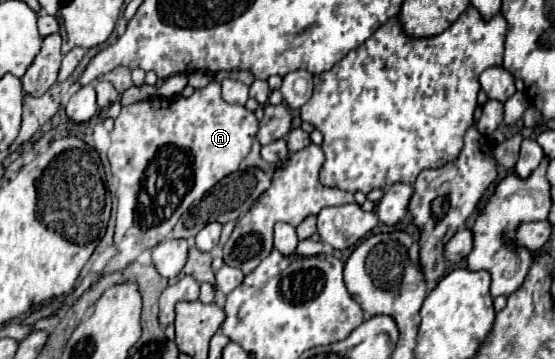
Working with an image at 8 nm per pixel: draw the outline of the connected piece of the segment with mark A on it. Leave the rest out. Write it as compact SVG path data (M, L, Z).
M211 81L203 89L195 89L191 97L151 97L147 101L137 101L121 109L121 115L115 119L115 129L111 133L111 147L107 159L111 173L117 179L117 223L113 245L117 255L101 271L109 275L113 271L123 271L131 265L141 251L155 247L163 241L175 227L177 219L199 201L215 183L223 177L235 173L239 163L249 155L253 139L259 131L259 121L243 105L229 105L221 99L221 85Z

